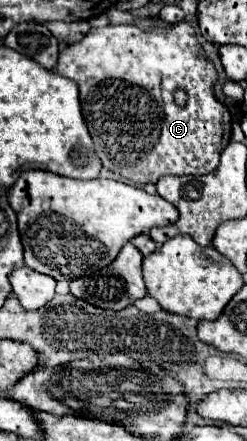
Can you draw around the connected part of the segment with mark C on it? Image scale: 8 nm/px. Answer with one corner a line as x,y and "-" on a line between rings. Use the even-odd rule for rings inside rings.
180,21
180,23
174,23
170,25
168,29
160,27
160,25
154,25
152,29
144,31
140,29
138,25
130,23
130,25
106,25
106,27
98,27
98,29
90,29
82,41
78,43
72,43
68,45
60,57
58,57
58,65
56,65
56,71
64,77
70,77
78,83
80,87
80,103
84,105
82,113
84,113
84,119
86,119
86,125
88,125
88,131
92,135
92,141
96,145
96,153
102,161
102,165
134,183
156,183
162,175
206,175
206,173
212,173
216,167
218,167
218,159
220,159
220,153
222,149
230,143
230,111
224,103
220,103
214,95
214,85
218,83
218,73
212,65
212,61
206,57
206,53
202,51
202,45
198,43
198,37
192,29
192,25
188,21
-
178,89
184,89
188,99
186,99
186,105
180,107
176,105
174,101
174,93

